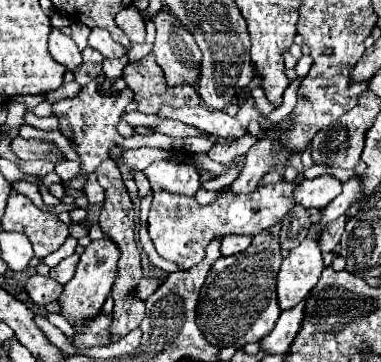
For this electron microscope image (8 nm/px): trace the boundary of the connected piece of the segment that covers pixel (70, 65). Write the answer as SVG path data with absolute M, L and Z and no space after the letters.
M52 30L48 38L48 52L52 58L56 58L58 64L62 64L68 72L74 72L82 66L82 52L74 44L74 40L60 30Z

